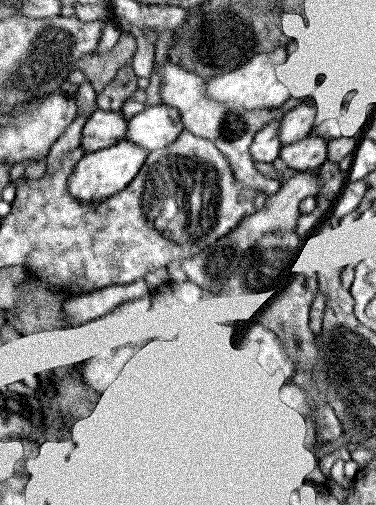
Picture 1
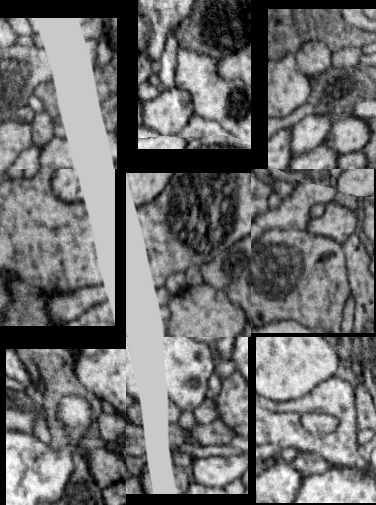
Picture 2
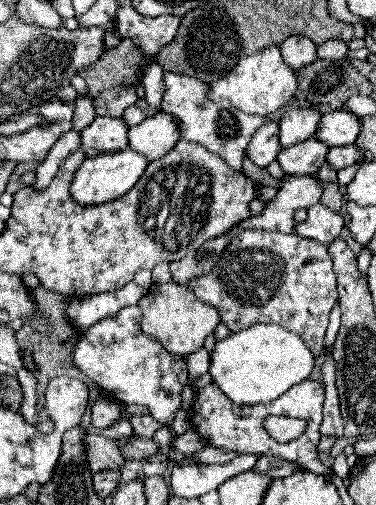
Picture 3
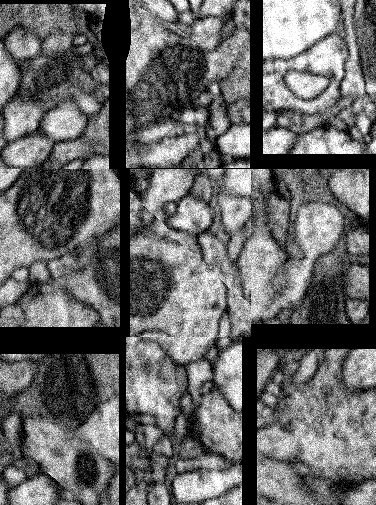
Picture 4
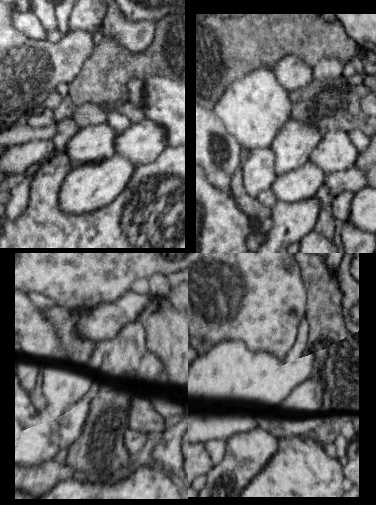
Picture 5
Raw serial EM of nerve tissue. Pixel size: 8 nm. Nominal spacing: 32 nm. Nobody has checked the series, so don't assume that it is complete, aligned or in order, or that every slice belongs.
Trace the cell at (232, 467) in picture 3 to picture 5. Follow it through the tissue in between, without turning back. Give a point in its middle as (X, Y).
(201, 426)

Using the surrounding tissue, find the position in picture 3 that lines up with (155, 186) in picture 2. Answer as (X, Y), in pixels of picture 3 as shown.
(124, 183)

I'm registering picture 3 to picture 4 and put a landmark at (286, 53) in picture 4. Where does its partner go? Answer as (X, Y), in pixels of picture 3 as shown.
(264, 397)

